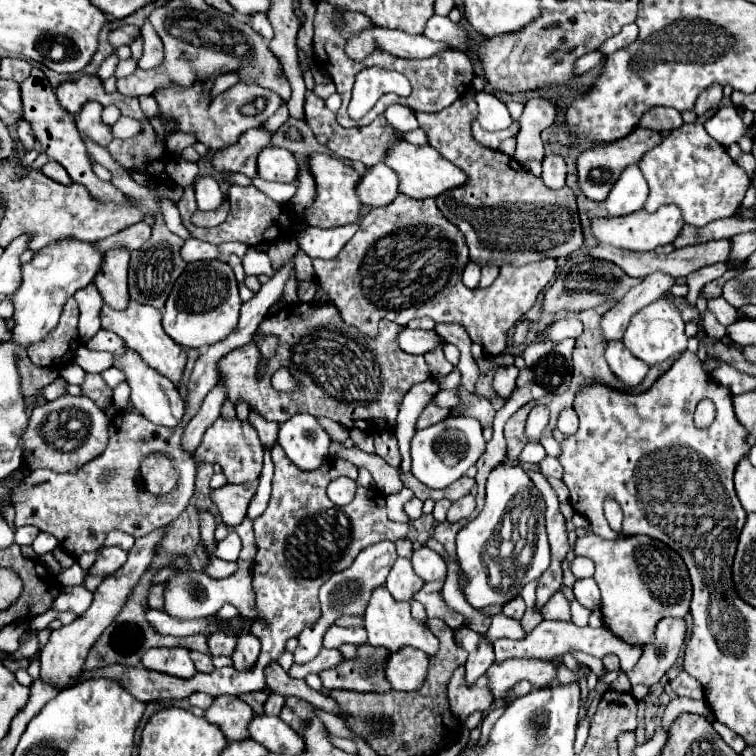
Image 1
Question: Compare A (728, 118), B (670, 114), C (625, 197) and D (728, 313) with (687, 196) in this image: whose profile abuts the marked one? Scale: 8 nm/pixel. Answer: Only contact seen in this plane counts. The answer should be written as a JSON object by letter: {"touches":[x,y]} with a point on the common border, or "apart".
{"A":{"touches":[713,138]},"B":{"touches":[672,130]},"C":{"touches":[646,183]},"D":"apart"}

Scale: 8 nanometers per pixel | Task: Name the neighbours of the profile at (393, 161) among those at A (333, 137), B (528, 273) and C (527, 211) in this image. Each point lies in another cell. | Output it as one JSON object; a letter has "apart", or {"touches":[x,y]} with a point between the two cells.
{"A":{"touches":[386,149]},"B":{"touches":[416,198]},"C":{"touches":[454,165]}}

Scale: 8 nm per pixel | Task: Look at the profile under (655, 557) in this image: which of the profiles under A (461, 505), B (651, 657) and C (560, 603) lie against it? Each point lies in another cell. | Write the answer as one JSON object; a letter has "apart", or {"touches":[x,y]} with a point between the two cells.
{"A":"apart","B":{"touches":[658,623]},"C":"apart"}

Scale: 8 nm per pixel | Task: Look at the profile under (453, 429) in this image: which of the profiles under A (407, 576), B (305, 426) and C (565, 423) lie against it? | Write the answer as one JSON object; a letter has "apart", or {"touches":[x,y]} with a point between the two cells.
{"A":"apart","B":"apart","C":"apart"}

